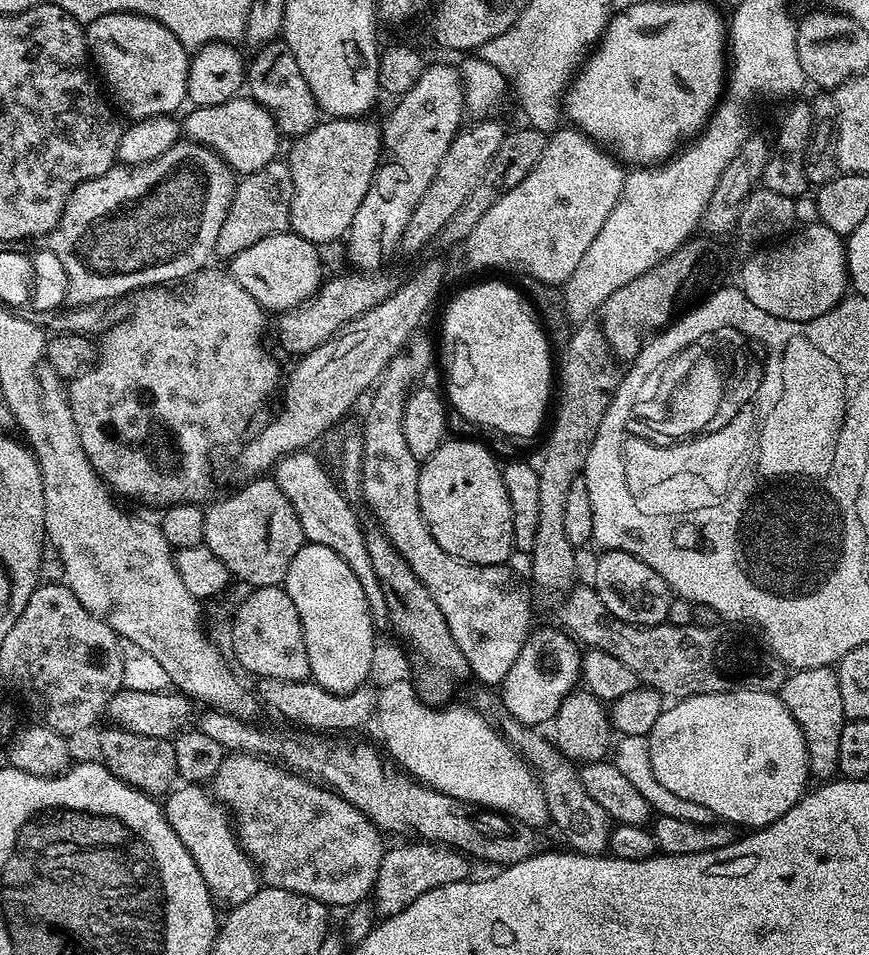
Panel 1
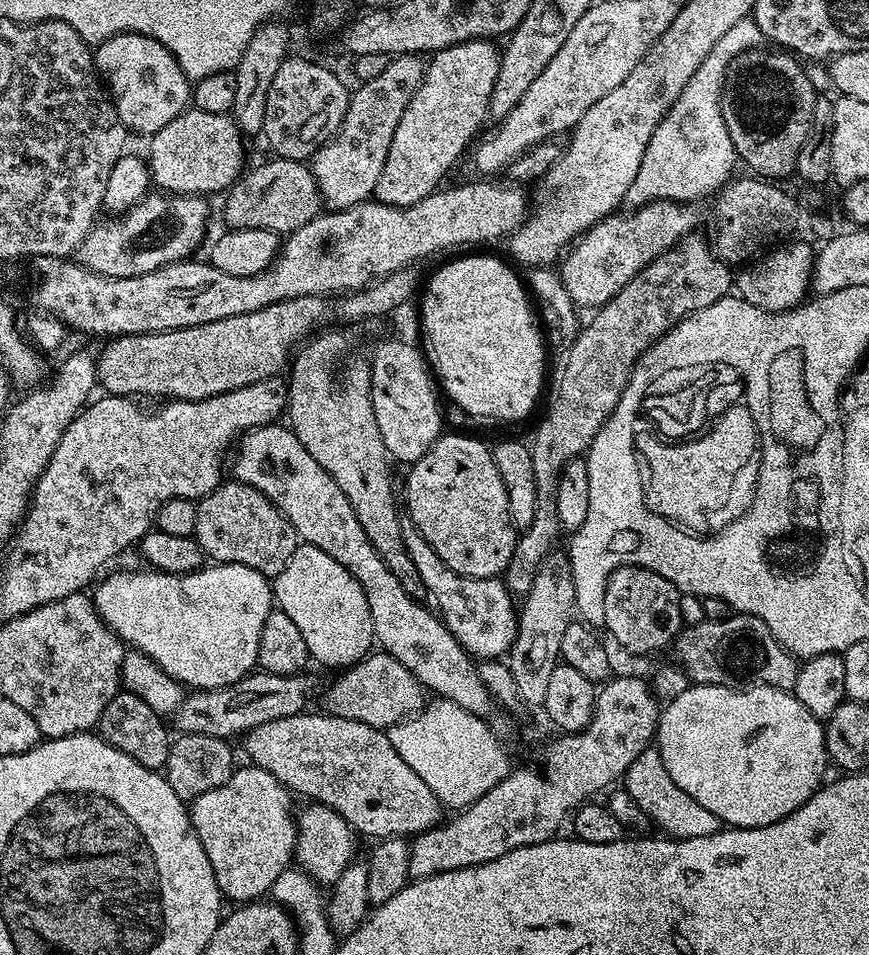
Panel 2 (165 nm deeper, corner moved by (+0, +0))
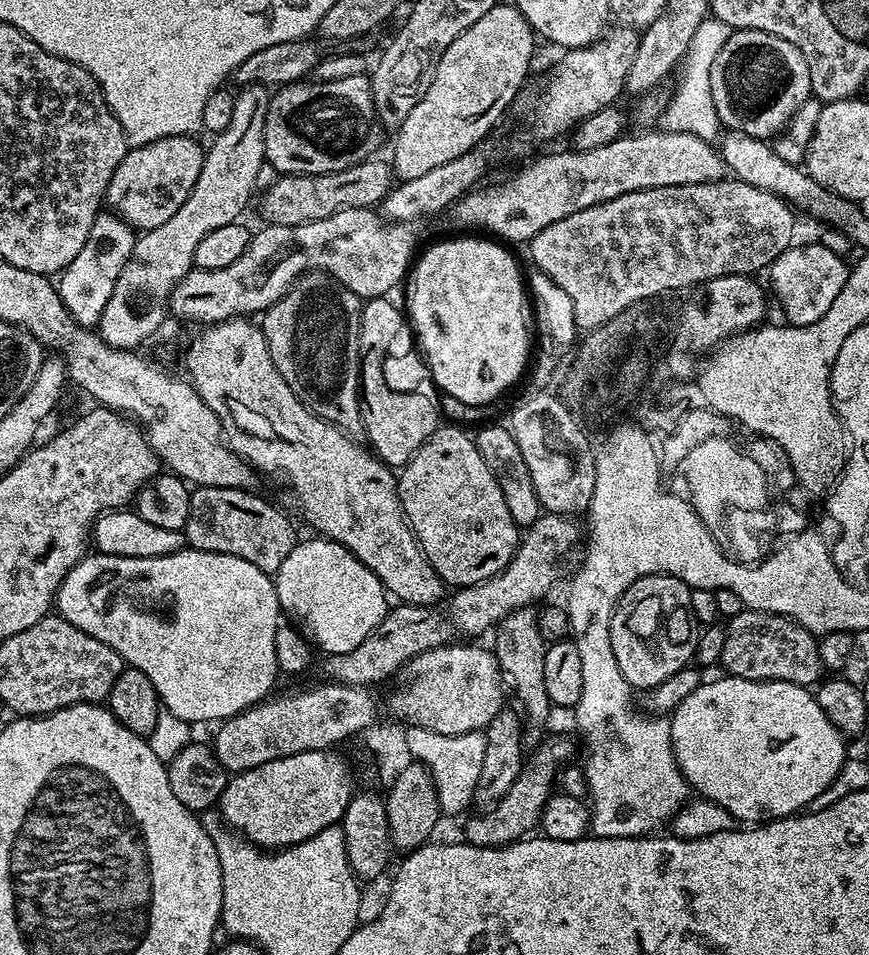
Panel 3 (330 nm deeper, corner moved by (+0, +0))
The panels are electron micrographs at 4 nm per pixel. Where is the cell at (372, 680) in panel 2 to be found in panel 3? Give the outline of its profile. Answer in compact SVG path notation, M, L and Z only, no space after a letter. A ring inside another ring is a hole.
M449 642L447 644L442 644L438 648L431 648L426 650L422 654L418 654L409 660L402 668L402 675L399 677L400 685L393 690L388 696L388 708L393 712L395 719L397 721L403 722L405 725L411 726L413 728L425 728L426 730L434 730L434 734L466 734L467 732L479 732L481 730L487 729L488 723L497 716L501 708L505 707L506 700L504 700L504 692L500 689L500 684L502 685L502 673L498 662L496 661L495 655L491 651L488 652L484 648L475 648L475 643L464 642L468 644L455 644L455 642Z

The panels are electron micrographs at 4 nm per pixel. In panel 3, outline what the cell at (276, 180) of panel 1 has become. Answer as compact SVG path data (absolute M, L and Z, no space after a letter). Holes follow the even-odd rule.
M365 158L352 168L347 168L341 172L331 172L330 174L318 174L317 176L290 176L287 174L277 175L271 185L263 189L264 197L260 200L260 212L265 216L268 224L278 226L298 226L306 222L314 222L322 218L330 218L330 214L338 214L342 210L351 208L372 208L379 205L384 197L392 191L394 187L394 172L389 161L371 160Z

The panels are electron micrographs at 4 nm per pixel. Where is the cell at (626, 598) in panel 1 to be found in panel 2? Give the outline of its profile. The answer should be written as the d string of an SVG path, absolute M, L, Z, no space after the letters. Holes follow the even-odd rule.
M616 568L606 582L604 628L636 656L660 652L680 634L680 589L648 568Z

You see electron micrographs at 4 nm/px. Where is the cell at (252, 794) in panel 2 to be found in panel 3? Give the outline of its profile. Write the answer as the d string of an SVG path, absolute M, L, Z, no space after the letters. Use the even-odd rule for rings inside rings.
M332 750L303 752L235 773L220 796L218 812L223 823L261 850L289 848L292 844L318 834L323 828L339 825L352 800L354 789L347 766L334 753Z

